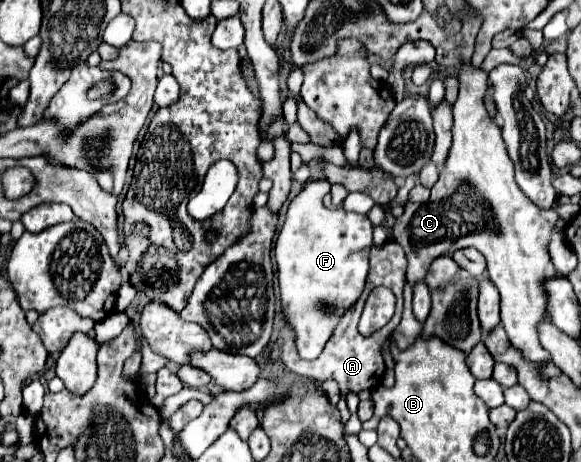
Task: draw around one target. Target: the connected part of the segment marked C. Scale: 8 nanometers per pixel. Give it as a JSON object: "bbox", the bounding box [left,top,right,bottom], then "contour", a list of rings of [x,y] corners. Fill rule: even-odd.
{"bbox":[392,65,560,367],"contour":[[[474,65],[458,67],[456,79],[460,91],[452,107],[452,147],[444,169],[426,203],[408,203],[404,207],[404,215],[396,219],[392,235],[406,251],[406,279],[412,285],[424,279],[430,263],[440,255],[452,255],[464,247],[476,247],[484,253],[488,275],[502,297],[502,327],[512,347],[522,353],[522,359],[544,367],[550,363],[550,353],[540,345],[538,323],[550,323],[550,315],[546,315],[546,291],[542,291],[542,283],[550,275],[560,275],[548,251],[552,229],[560,217],[554,209],[546,211],[530,203],[514,181],[514,165],[508,159],[510,155],[506,155],[502,129],[490,119],[484,105],[488,73]],[[462,185],[470,185],[472,189],[460,189]],[[474,221],[494,221],[496,231],[484,229],[474,233]]]}

